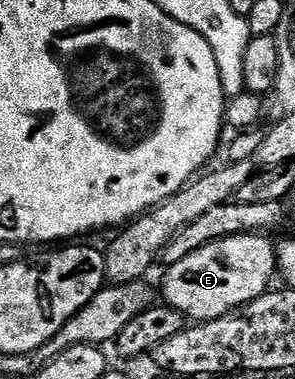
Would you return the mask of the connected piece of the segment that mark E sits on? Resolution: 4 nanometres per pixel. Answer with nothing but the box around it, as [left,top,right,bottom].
[163,234,278,323]

